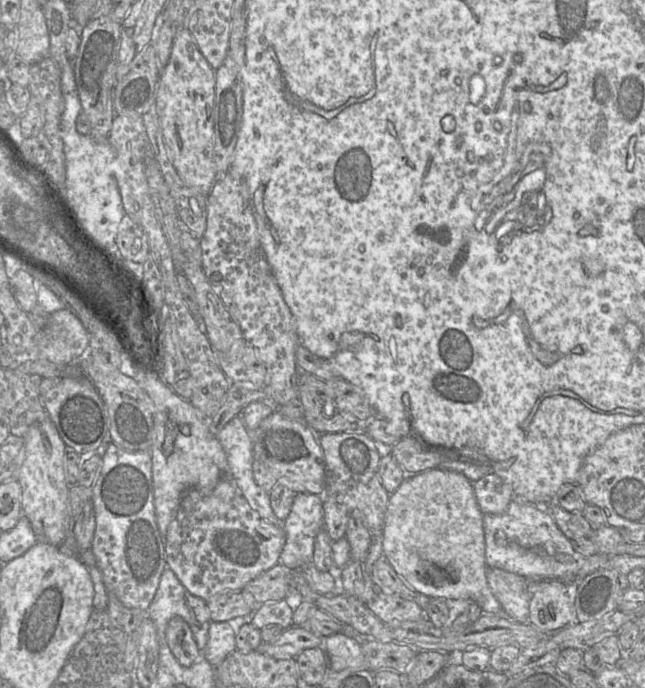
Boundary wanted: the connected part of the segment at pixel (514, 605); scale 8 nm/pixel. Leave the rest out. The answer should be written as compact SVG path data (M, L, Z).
M486 565L486 576L488 586L492 594L502 606L503 614L518 623L529 622L529 581L518 574L500 568L491 568Z

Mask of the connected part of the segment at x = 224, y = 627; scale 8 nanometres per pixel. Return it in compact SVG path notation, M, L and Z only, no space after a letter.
M211 622L202 656L215 668L236 650L236 627L229 622Z

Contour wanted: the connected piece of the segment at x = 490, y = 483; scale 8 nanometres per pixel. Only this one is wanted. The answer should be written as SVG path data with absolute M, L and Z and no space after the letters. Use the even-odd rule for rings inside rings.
M494 472L473 483L474 495L483 515L500 515L513 499L511 486Z

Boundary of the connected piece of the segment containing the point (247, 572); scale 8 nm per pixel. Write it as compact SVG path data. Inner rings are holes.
M229 473L212 490L187 491L182 496L164 537L167 565L191 594L206 601L223 592L241 591L250 581L271 569L279 562L285 542L282 522L271 524L252 509Z

